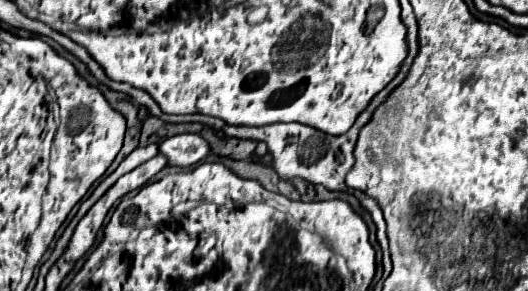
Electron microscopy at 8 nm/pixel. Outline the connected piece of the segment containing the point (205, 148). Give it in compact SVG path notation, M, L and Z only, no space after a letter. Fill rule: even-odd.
M181 133L163 139L159 143L159 153L167 157L169 167L191 167L209 153L209 145L199 135Z

